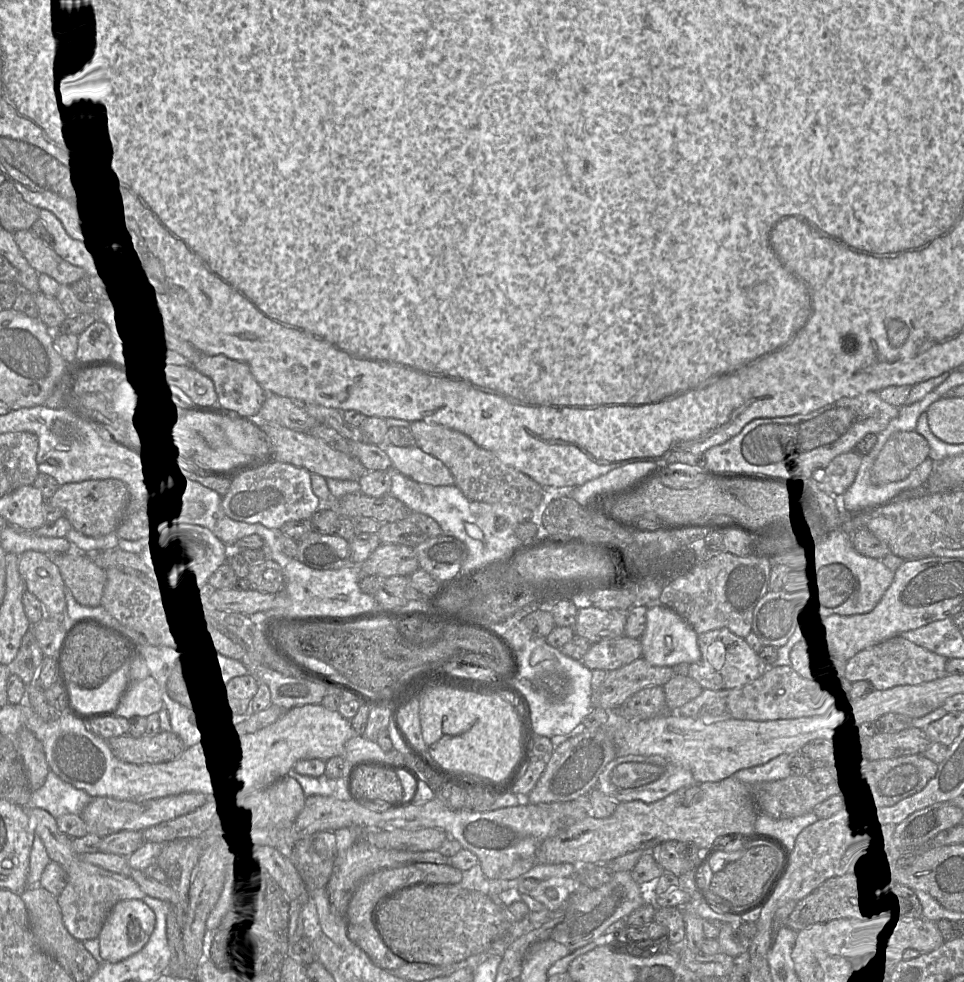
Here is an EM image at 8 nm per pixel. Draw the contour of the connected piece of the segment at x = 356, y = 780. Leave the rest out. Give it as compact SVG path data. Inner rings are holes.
M378 766L360 767L353 775L354 794L388 802L403 801L403 788L396 772Z

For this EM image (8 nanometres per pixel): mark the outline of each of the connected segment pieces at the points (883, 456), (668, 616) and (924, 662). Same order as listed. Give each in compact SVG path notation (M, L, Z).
M915 430L893 433L870 469L871 484L881 486L905 479L929 457L929 452L927 440Z
M659 602L646 607L646 627L640 637L642 657L651 665L672 667L679 663L692 664L701 659L698 634L675 611Z
M898 635L869 647L848 659L847 679L852 683L870 681L875 691L895 686L919 685L944 677L947 658Z

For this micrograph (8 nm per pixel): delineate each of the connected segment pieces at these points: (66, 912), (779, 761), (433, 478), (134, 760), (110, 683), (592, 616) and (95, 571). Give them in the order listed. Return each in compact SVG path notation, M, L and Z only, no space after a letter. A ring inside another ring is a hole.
M28 806L27 812L36 819L35 834L41 838L51 861L58 863L67 873L67 884L57 901L63 923L78 941L98 938L113 906L121 900L142 900L146 894L130 877L85 862L74 850L72 838L61 832L56 819L46 810Z
M781 754L765 764L739 770L732 776L748 785L754 785L784 779L790 775L790 756Z
M380 444L395 469L410 479L432 486L455 485L451 471L436 457L422 451L418 446L395 446Z
M172 731L138 738L124 735L107 740L112 753L121 761L132 764L168 762L184 751L182 740Z
M126 661L97 688L80 688L69 682L67 692L73 712L83 719L91 719L113 708L119 693L132 684L130 663Z
M596 607L577 609L573 630L591 644L624 635L627 612L618 609L603 610Z
M68 551L51 557L60 570L65 586L80 605L95 607L101 604L106 570L99 567L86 551Z

